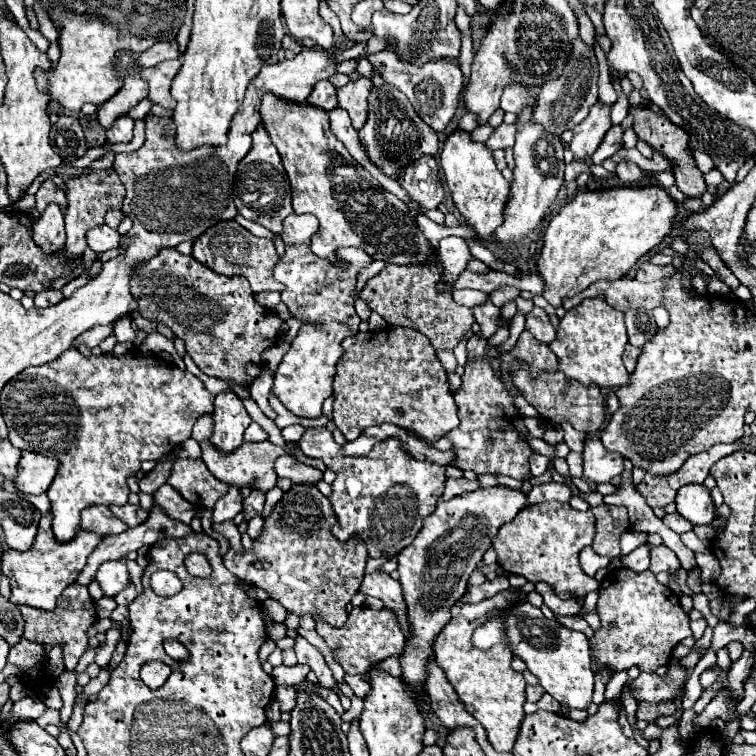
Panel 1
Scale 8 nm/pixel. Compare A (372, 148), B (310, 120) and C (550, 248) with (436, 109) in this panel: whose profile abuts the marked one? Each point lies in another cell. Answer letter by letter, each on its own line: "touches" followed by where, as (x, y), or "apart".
A: touches (412, 107)
B: apart
C: apart

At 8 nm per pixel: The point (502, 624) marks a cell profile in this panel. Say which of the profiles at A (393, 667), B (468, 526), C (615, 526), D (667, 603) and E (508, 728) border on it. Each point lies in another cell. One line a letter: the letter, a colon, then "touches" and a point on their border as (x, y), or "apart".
A: apart
B: apart
C: apart
D: touches (591, 655)
E: touches (498, 642)

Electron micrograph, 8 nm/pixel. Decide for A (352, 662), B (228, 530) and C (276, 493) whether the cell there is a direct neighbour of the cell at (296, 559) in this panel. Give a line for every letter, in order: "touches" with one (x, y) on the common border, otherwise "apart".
A: touches (331, 625)
B: touches (235, 548)
C: touches (274, 506)

